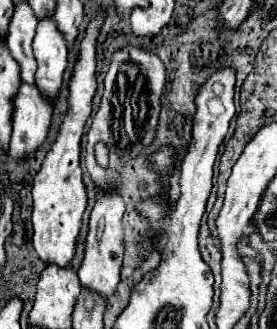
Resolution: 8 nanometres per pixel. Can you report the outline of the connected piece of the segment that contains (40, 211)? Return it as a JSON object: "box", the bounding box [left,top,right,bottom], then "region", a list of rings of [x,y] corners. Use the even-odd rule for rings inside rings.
{"box":[33,16,103,266],"region":[[[95,16],[81,42],[81,56],[75,64],[69,84],[69,112],[61,124],[59,136],[51,146],[41,170],[33,182],[33,248],[45,264],[69,266],[75,254],[77,238],[81,232],[81,218],[87,208],[87,188],[81,170],[81,136],[85,122],[91,114],[91,98],[95,94],[95,42],[103,18]]]}

